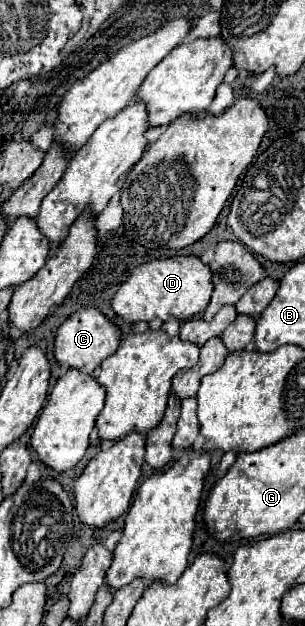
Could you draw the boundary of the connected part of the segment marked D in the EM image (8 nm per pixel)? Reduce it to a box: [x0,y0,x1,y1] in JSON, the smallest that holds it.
[111,254,213,322]

